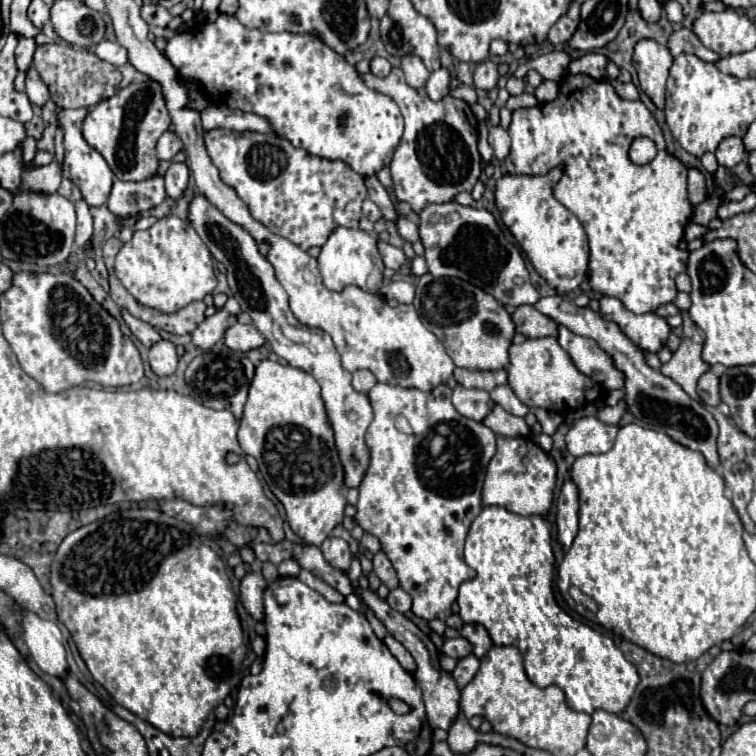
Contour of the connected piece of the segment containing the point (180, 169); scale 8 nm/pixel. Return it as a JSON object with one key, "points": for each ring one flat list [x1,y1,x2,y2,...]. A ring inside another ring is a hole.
{"points":[[171,162,167,174,165,174,165,190,169,198,179,198,189,182,189,168,185,162]]}

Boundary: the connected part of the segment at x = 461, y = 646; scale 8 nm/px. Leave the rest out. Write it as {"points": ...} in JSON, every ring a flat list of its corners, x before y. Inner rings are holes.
{"points":[[455,636,455,638,447,638,447,640,443,642,441,652,443,652,445,656,451,656,451,658,459,660,459,658,469,656,469,654,473,652,473,646,471,646,463,636]]}

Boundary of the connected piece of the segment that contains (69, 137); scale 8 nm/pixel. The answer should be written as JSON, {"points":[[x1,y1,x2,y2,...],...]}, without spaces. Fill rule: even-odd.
{"points":[[77,108,77,110,61,110,57,116,57,122,65,132,65,160,63,160,65,172,63,172,63,176,69,178,81,190,83,200,89,206,103,206,107,202,111,186,113,186,113,172,107,166,105,158,95,148,91,148,81,134,81,124,83,124,85,114,87,114,87,108]]}

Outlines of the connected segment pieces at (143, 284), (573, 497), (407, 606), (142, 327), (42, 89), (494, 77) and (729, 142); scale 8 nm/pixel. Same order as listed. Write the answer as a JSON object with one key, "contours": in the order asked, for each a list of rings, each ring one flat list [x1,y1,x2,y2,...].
{"contours":[[[173,214,159,218,149,230,135,232,115,258,115,272,141,304,159,312,175,312,193,300,203,300,217,288,209,248,187,220]],[[565,480,557,500,557,530,563,550,569,550,579,524,579,490,573,480]],[[393,588,391,592,389,592,389,596,387,596,387,604,393,608,393,610,397,610,397,612,407,612,407,610,411,610,411,596,403,590,403,588]],[[121,308,121,316,123,316,125,324,129,326,129,330,131,330,147,348,149,348,151,344,155,344,157,340,161,340,161,334,159,334,151,324,145,324,143,320,131,316,129,312,125,312,125,308]],[[29,68,29,72,27,72,25,92,27,92,31,104,35,104,35,106,45,106,49,100,49,90,47,90,45,82,41,80,41,76,35,68]],[[493,60,479,62,475,72,473,72,473,82,475,82,475,88,479,88,479,90,493,90,493,88,497,88,497,82,499,82,497,64]],[[739,136,725,138,725,140,719,144,715,156,717,156,717,162,719,162,721,166,727,166,727,168,737,166,737,164,743,162,745,156,747,156,747,150,745,150,745,144,743,144,743,138,739,138]]]}

